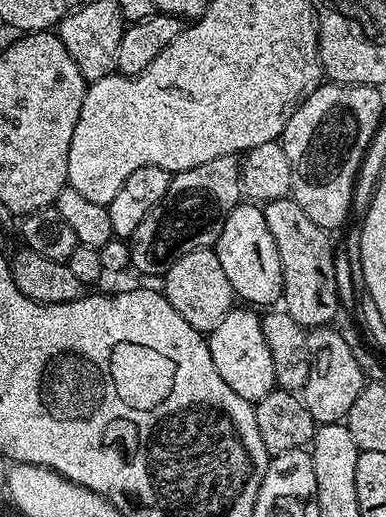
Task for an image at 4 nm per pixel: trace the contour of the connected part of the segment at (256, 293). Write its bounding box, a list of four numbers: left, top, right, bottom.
[213,202,282,306]

